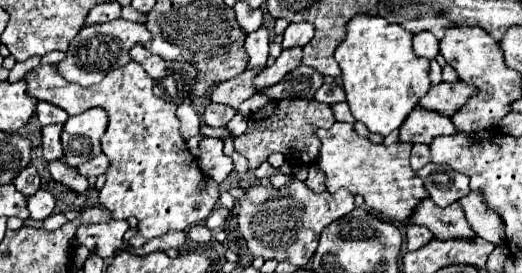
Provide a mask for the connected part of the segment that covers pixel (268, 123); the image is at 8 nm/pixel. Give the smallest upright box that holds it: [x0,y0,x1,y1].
[234,101,334,175]

